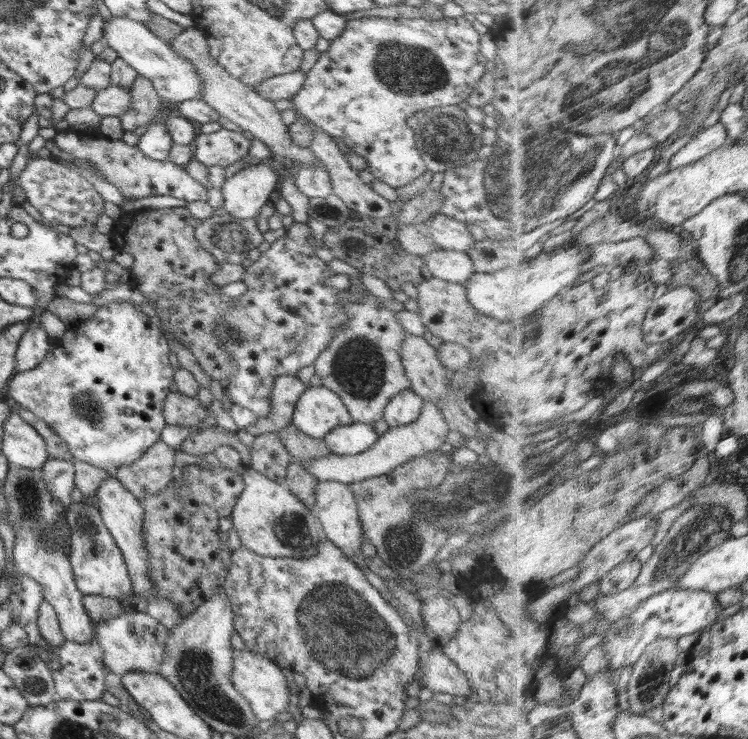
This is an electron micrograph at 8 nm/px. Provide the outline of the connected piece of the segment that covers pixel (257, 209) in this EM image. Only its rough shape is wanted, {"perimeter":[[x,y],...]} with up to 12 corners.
{"perimeter":[[252,165],[218,190],[234,220],[257,218],[282,172]]}

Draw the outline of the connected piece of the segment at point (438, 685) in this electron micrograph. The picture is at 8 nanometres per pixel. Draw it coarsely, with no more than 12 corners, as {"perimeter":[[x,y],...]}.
{"perimeter":[[437,647],[422,655],[421,684],[470,696],[470,681]]}

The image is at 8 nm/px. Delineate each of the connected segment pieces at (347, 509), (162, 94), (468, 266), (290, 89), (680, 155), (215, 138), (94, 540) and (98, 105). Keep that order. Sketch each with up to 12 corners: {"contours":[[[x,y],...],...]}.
{"contours":[[[318,481],[316,518],[354,564],[369,566],[350,486]],[[112,16],[102,41],[164,103],[201,99],[196,68],[144,23]],[[465,252],[421,257],[432,277],[464,284],[474,273]],[[298,70],[264,78],[254,89],[269,102],[291,100],[302,89]],[[719,122],[671,158],[667,172],[694,165],[724,147],[730,136]],[[222,128],[195,138],[194,158],[208,166],[232,165],[251,146]],[[67,508],[69,561],[82,595],[135,602],[99,510]],[[111,84],[96,91],[90,108],[97,116],[122,117],[130,88]]]}

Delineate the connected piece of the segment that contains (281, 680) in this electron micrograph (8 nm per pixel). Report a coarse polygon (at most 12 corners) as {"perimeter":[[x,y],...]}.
{"perimeter":[[235,649],[232,686],[258,723],[287,717],[279,666]]}

